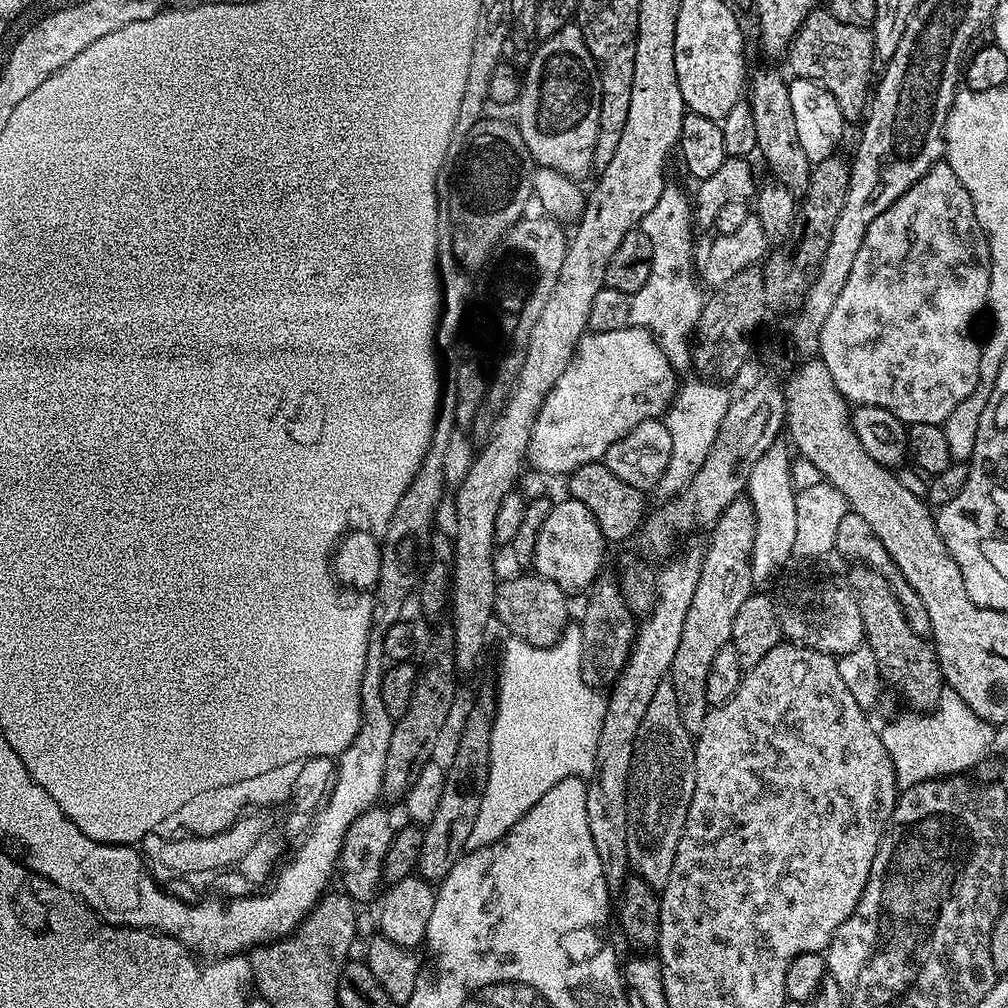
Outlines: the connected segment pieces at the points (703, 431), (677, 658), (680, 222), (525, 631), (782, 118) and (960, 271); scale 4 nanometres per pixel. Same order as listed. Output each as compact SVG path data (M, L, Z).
M704 382L701 388L690 389L688 396L681 395L678 406L668 409L666 423L670 430L672 449L670 450L670 466L666 466L658 485L661 497L677 496L683 488L688 487L690 478L698 472L702 462L706 462L706 454L710 454L714 446L714 438L722 426L722 418L726 418L726 410L730 403L730 396L727 396L720 388L723 387L719 383Z
M741 498L730 502L730 506L726 506L724 513L716 519L716 523L711 527L710 534L712 534L712 537L709 538L708 544L706 543L704 548L704 561L702 562L702 572L698 574L698 586L694 589L694 598L690 598L690 610L686 610L686 622L682 622L682 639L678 641L678 651L674 654L674 662L670 673L670 679L674 686L674 698L678 698L678 714L682 718L682 724L686 726L686 730L693 734L699 732L710 707L706 702L706 674L710 674L710 665L714 663L718 650L722 650L722 646L730 643L732 631L734 630L734 617L738 614L738 609L742 607L742 602L746 602L746 598L753 595L754 592L751 582L751 548L754 546L755 514L750 500Z
M665 186L642 225L652 247L650 278L646 278L646 286L642 286L642 290L630 296L632 324L652 333L661 351L677 370L689 367L690 337L695 333L706 299L705 293L700 293L697 269L692 269L690 232L693 226L693 205L689 195L686 196L680 188Z
M516 576L505 584L504 581L497 583L494 616L504 623L509 637L524 640L530 646L549 648L562 638L564 629L569 627L568 600L569 597L559 586L542 576Z
M760 68L756 73L751 73L750 87L746 92L746 102L752 108L754 118L754 134L756 135L755 147L760 148L768 168L773 172L775 183L786 186L793 194L802 194L808 188L808 179L812 173L812 165L808 163L802 145L798 143L798 129L794 126L794 109L790 107L790 94L788 93L789 81L783 80L772 68Z
M947 162L935 164L894 206L870 222L846 286L822 322L818 358L830 370L830 378L845 400L890 410L905 426L943 426L980 387L982 340L976 337L976 319L985 315L988 306L991 269L990 246L978 226L966 186L958 182L958 174Z

